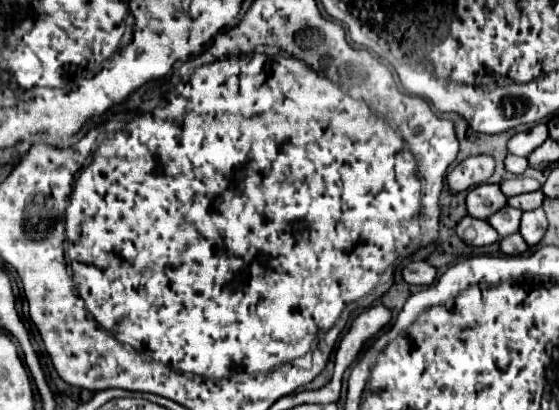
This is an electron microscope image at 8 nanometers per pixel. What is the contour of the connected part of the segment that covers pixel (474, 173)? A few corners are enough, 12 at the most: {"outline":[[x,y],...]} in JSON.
{"outline":[[470,156],[450,174],[452,192],[486,182],[494,174],[494,158]]}

